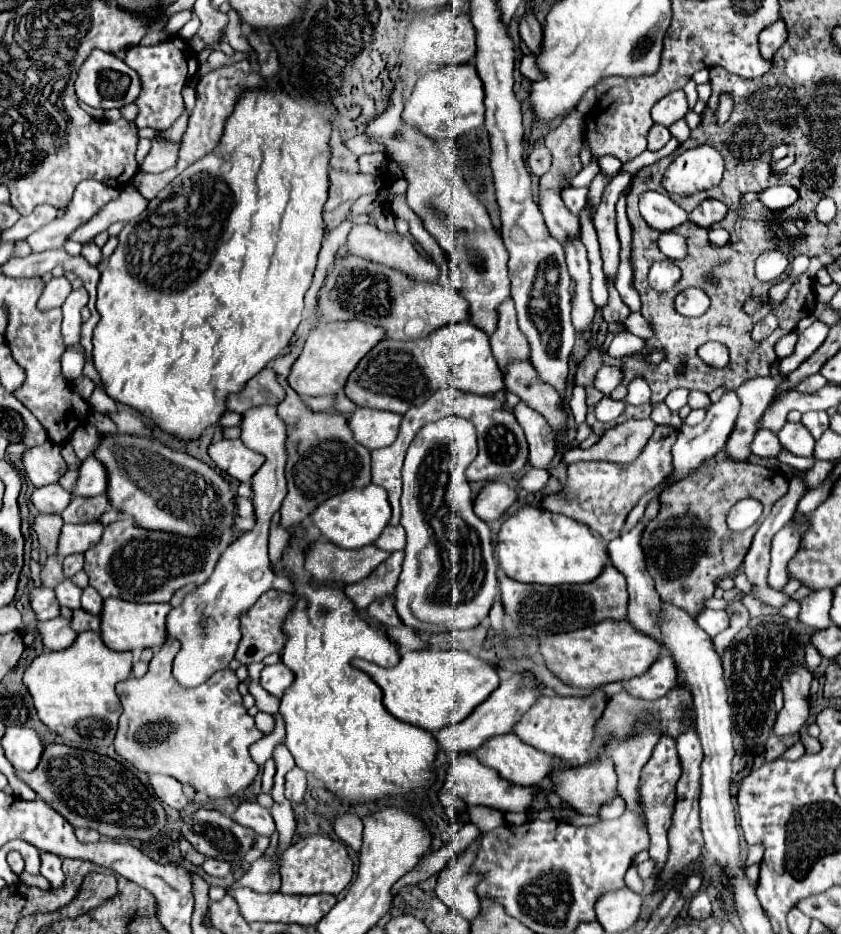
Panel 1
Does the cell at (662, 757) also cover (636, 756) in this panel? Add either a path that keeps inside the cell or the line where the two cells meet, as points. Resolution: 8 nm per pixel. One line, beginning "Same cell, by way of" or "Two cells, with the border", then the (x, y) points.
Two cells, with the border (643, 816), (639, 806), (637, 788), (640, 784), (642, 769), (650, 760), (661, 736)

